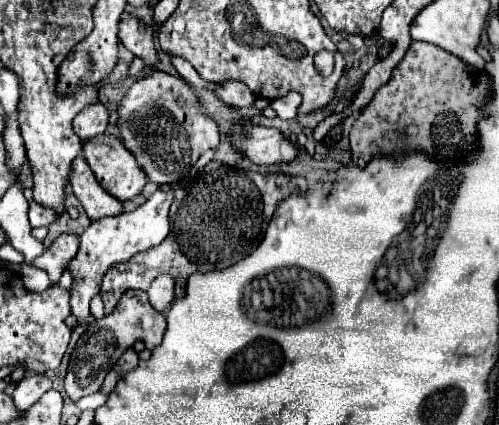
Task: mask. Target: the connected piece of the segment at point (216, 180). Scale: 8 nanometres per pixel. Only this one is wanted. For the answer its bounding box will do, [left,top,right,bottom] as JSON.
[100,160,286,314]

